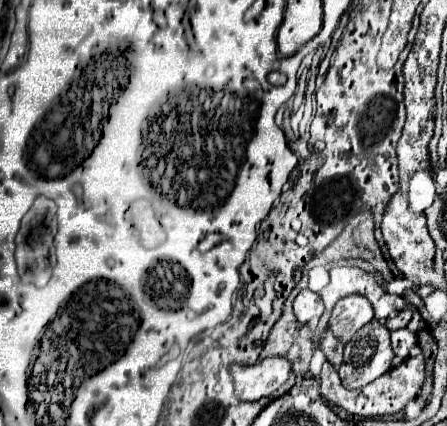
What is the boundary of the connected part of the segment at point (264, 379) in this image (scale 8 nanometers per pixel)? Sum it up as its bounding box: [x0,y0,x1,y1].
[231,356,291,398]

